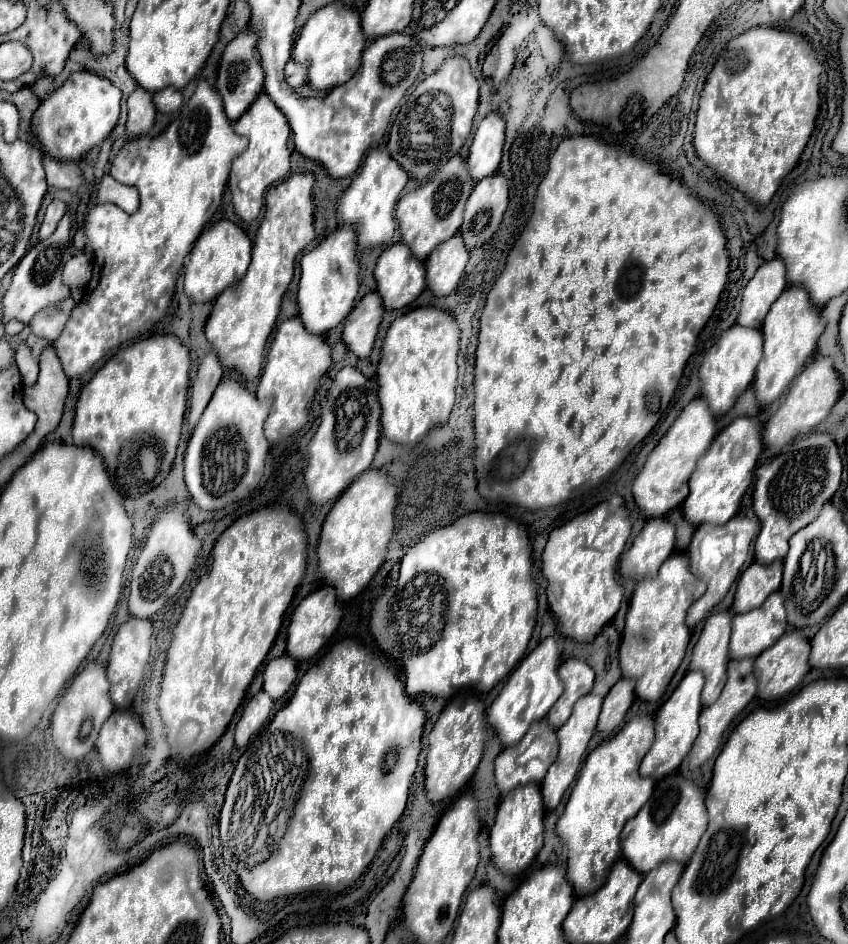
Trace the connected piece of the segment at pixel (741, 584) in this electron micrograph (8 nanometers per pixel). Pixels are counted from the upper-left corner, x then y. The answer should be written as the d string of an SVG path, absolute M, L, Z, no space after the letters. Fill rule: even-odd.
M774 561L770 565L752 563L738 579L736 595L734 595L734 613L746 613L764 603L764 599L778 591L782 583L782 561Z

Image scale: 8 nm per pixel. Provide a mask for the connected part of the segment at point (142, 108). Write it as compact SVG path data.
M138 87L130 97L128 97L128 123L126 123L126 141L132 137L148 135L152 123L156 117L156 109L152 103L152 93Z

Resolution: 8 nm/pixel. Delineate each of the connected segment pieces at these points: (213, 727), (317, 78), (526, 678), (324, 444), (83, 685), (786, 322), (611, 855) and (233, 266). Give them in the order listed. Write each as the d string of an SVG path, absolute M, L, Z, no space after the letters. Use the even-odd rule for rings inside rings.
M264 507L234 521L216 541L212 549L212 567L204 579L198 581L182 617L174 629L172 643L166 657L164 677L160 683L158 711L168 729L168 743L172 759L190 759L210 749L226 731L236 709L240 707L248 685L252 683L260 663L266 659L282 617L294 597L302 575L306 571L306 533L300 517L284 507Z
M330 3L316 11L302 27L294 47L292 59L298 63L308 63L308 85L314 89L332 89L348 81L360 67L362 49L366 37L362 33L358 11L344 7L342 3Z
M548 637L512 671L504 689L488 709L488 723L496 731L496 737L502 747L516 745L526 735L528 727L544 719L550 707L558 701L558 697L562 695L558 665L560 665L560 647L554 637Z
M346 365L336 373L320 407L320 425L308 443L308 467L304 473L304 485L314 505L338 499L342 491L370 467L380 437L376 389L356 367Z
M92 661L74 677L70 687L60 697L58 707L54 709L50 727L52 727L52 741L66 759L78 761L94 747L94 741L100 733L102 723L114 711L114 705L108 695L108 687L110 687L110 683L106 677L106 667Z
M790 287L784 289L784 293L776 299L772 309L768 311L762 333L764 333L764 357L756 367L756 377L754 377L754 391L756 391L756 401L766 407L774 403L792 383L792 379L798 375L798 371L804 367L806 359L814 353L816 341L822 335L826 327L826 321L820 317L820 309L816 309L808 293L802 287Z
M640 715L630 719L612 739L598 745L584 761L564 813L556 823L556 835L568 849L568 881L574 885L578 897L590 895L604 885L606 873L620 855L618 839L622 825L626 825L630 817L636 817L638 809L650 799L654 781L640 777L638 767L652 747L652 741L654 719L650 715Z
M220 219L210 229L206 229L194 249L190 251L186 269L184 269L184 291L194 303L208 303L214 301L224 289L238 285L242 277L246 275L248 263L250 263L250 251L252 241L244 233L244 229L228 219Z

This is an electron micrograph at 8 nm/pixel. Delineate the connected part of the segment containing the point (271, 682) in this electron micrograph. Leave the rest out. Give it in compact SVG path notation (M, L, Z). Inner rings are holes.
M288 655L272 659L264 669L264 691L272 699L280 699L296 681L296 661Z

